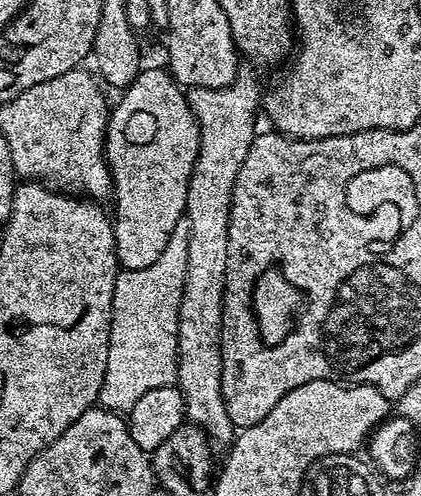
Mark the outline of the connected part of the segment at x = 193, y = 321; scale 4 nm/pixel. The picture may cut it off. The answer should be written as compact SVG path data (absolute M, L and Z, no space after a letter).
M249 65L238 66L235 81L223 89L203 89L202 87L188 88L187 98L189 108L199 125L199 153L195 161L195 169L191 173L191 181L187 185L187 205L183 216L184 222L189 224L189 244L187 245L187 277L183 281L183 297L179 301L179 321L177 322L177 382L175 386L181 390L181 396L185 402L185 418L197 426L203 434L209 438L209 446L214 452L225 453L232 447L235 438L235 428L231 417L227 417L227 405L223 401L223 357L221 356L221 326L223 325L223 301L225 300L225 282L227 281L227 245L229 244L229 222L231 221L231 201L235 189L235 177L239 177L239 169L243 161L247 161L247 149L251 149L253 140L258 134L257 115L259 119L259 108L263 103L263 86L257 80L254 68Z

